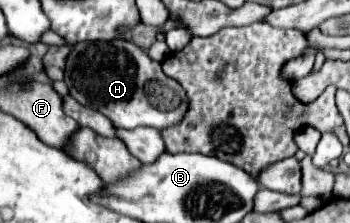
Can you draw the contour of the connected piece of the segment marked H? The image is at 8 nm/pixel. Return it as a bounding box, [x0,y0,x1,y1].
[64,39,188,129]

